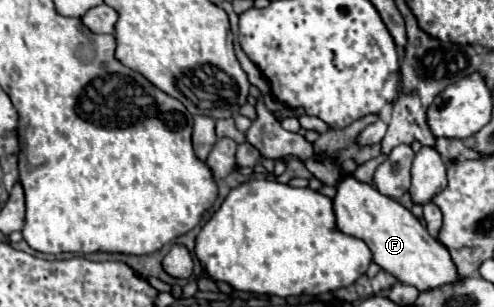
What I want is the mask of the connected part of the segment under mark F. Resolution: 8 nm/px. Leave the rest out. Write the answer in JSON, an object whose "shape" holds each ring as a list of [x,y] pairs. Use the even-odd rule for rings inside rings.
{"shape":[[[344,176],[338,180],[332,204],[336,214],[336,230],[364,240],[372,250],[374,262],[382,270],[394,274],[400,282],[416,286],[418,290],[428,290],[458,280],[456,266],[452,264],[448,250],[428,234],[410,210],[380,194],[372,184],[360,182],[354,176]]]}

